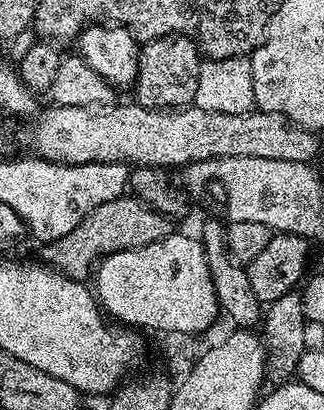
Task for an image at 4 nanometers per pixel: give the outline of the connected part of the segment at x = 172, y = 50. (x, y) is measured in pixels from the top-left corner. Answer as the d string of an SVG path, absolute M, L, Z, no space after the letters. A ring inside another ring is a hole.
M170 34L145 43L138 52L138 75L132 87L137 105L147 110L185 108L194 101L200 76L200 51L192 38L185 34Z

